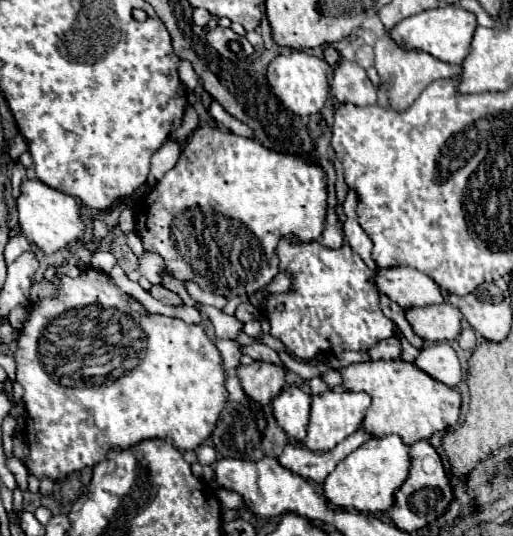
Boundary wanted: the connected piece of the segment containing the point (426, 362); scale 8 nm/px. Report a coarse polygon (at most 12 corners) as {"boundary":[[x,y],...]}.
{"boundary":[[449,343],[423,347],[415,365],[449,387],[463,377]]}

